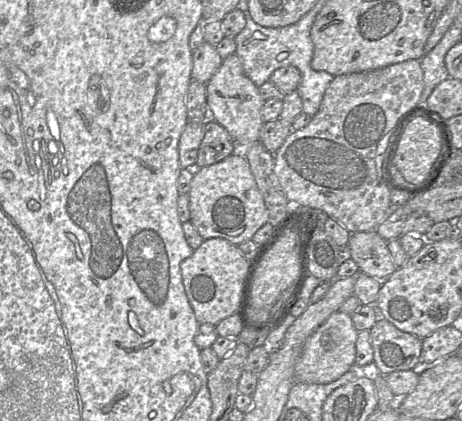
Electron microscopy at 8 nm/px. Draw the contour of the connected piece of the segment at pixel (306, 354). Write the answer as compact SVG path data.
M340 310L332 313L305 342L295 364L295 382L327 384L339 379L355 365L357 336L351 314Z

